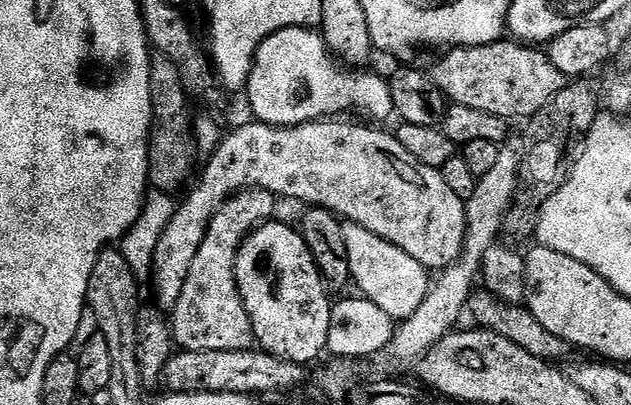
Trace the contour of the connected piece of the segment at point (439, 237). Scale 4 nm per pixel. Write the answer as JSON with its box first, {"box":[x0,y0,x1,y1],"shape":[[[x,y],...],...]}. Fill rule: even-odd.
{"box":[150,119,466,310],"shape":[[[331,119],[314,120],[311,124],[299,124],[298,126],[290,126],[289,128],[279,128],[278,126],[270,126],[269,124],[261,124],[259,122],[251,122],[252,124],[244,124],[241,128],[236,128],[232,133],[225,135],[221,139],[220,145],[217,146],[215,154],[207,157],[204,173],[191,185],[192,193],[185,198],[177,207],[174,218],[170,218],[170,226],[166,226],[162,238],[158,242],[158,250],[154,250],[154,266],[152,267],[152,279],[150,287],[156,291],[155,303],[161,309],[171,310],[176,307],[178,298],[182,298],[182,286],[186,286],[186,274],[190,274],[190,266],[194,262],[195,256],[198,254],[198,246],[202,246],[202,238],[208,229],[208,223],[214,218],[214,214],[224,204],[229,196],[243,192],[245,188],[261,188],[262,190],[270,190],[276,197],[288,200],[301,200],[304,206],[313,208],[328,208],[334,215],[339,216],[341,221],[349,224],[357,224],[366,230],[370,230],[370,234],[378,234],[378,238],[386,238],[386,242],[390,242],[394,246],[398,246],[398,250],[406,250],[406,254],[410,254],[410,258],[414,258],[414,262],[418,262],[422,267],[429,270],[439,270],[450,266],[464,252],[464,239],[466,238],[466,210],[464,209],[465,201],[458,198],[458,194],[454,194],[454,190],[450,190],[450,186],[446,186],[445,180],[442,178],[440,169],[431,168],[430,166],[422,166],[422,162],[418,162],[418,158],[412,155],[402,147],[402,142],[398,142],[398,138],[391,131],[379,132],[376,128],[363,128],[360,124],[332,124]]]}

